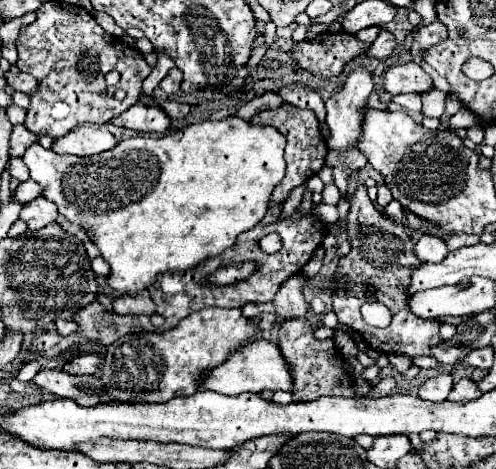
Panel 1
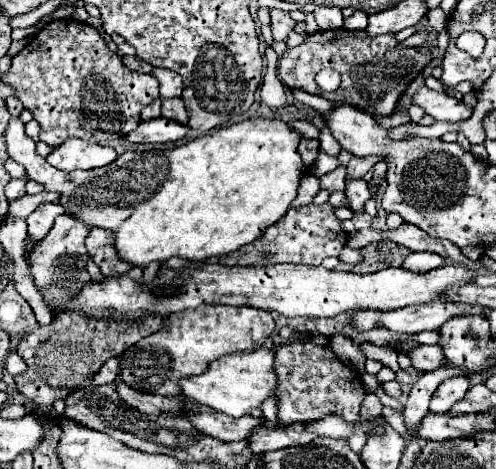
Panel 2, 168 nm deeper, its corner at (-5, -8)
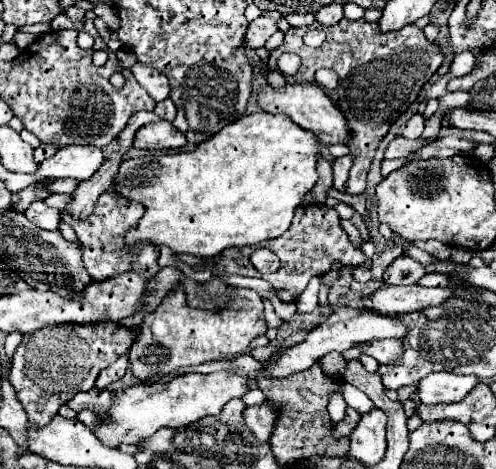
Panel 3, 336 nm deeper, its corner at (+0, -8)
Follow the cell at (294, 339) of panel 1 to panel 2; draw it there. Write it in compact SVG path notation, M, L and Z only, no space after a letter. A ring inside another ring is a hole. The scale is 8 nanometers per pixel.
M296 340L292 344L282 344L276 350L274 372L278 376L278 390L276 398L280 400L278 406L278 422L292 424L292 422L314 422L326 416L328 412L338 412L346 416L346 420L358 420L360 404L366 396L362 388L362 378L350 366L346 366L328 346L316 346L306 340Z

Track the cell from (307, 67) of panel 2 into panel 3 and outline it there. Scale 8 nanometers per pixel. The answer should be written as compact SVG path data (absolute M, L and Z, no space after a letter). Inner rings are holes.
M343 18L335 26L321 26L327 32L327 40L319 48L303 44L305 28L289 28L285 42L275 48L267 60L271 70L277 70L277 60L285 52L301 56L301 66L295 76L287 76L287 82L313 82L313 74L319 68L333 68L339 74L339 86L329 92L335 106L345 114L351 138L347 146L353 154L353 166L349 170L347 194L361 194L367 188L367 172L371 160L389 126L417 100L421 88L443 64L443 52L435 42L429 42L421 28L409 24L397 32L381 32L377 22L347 20Z

